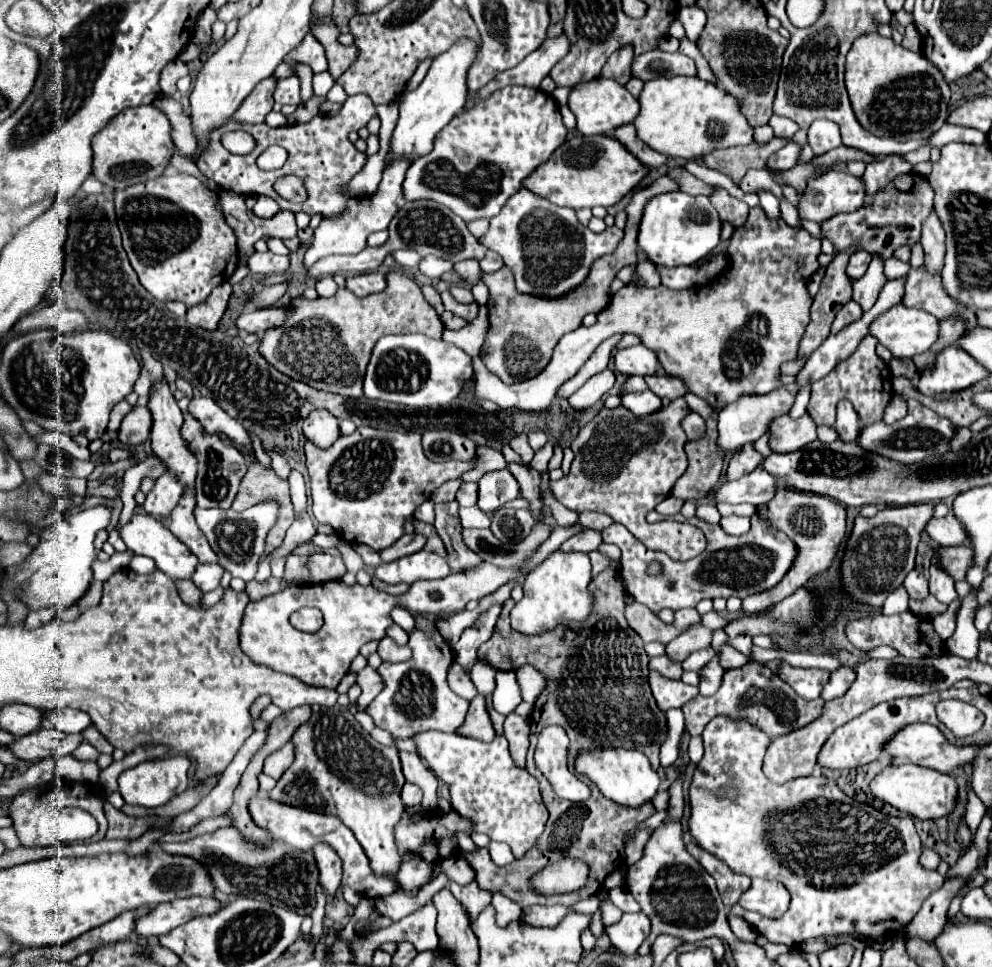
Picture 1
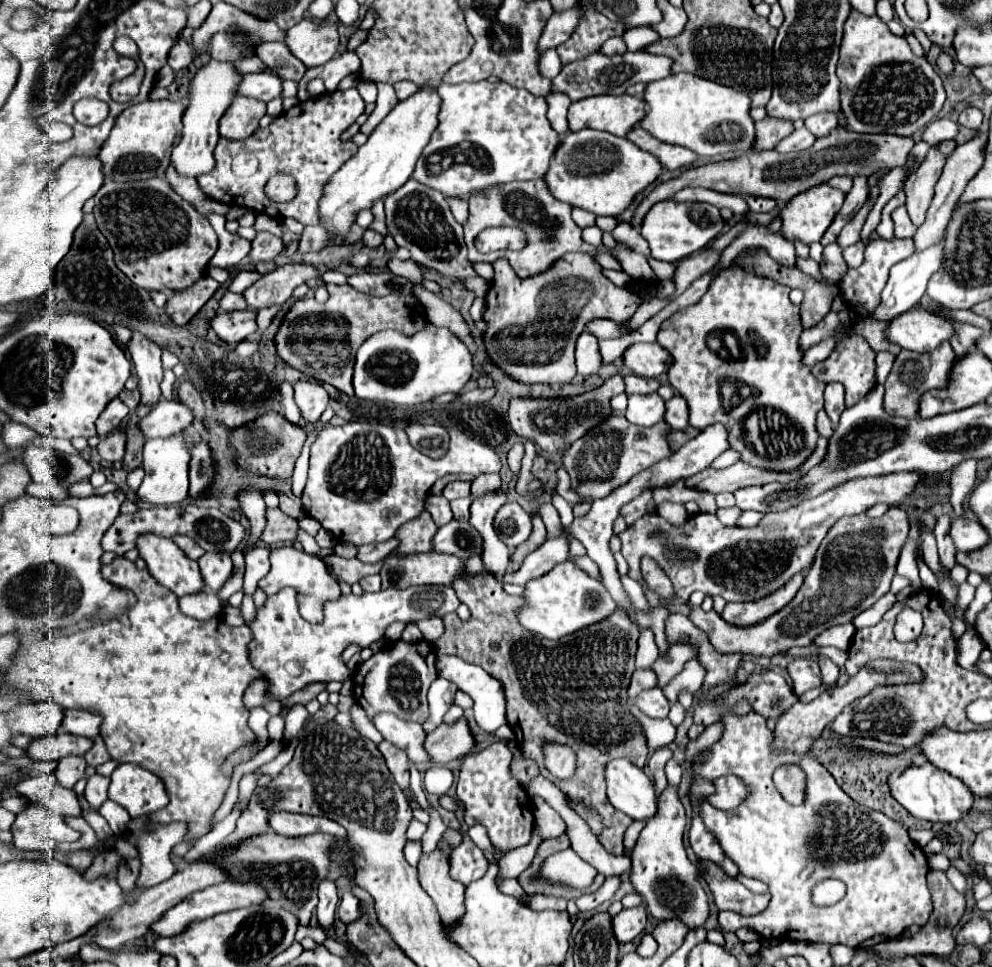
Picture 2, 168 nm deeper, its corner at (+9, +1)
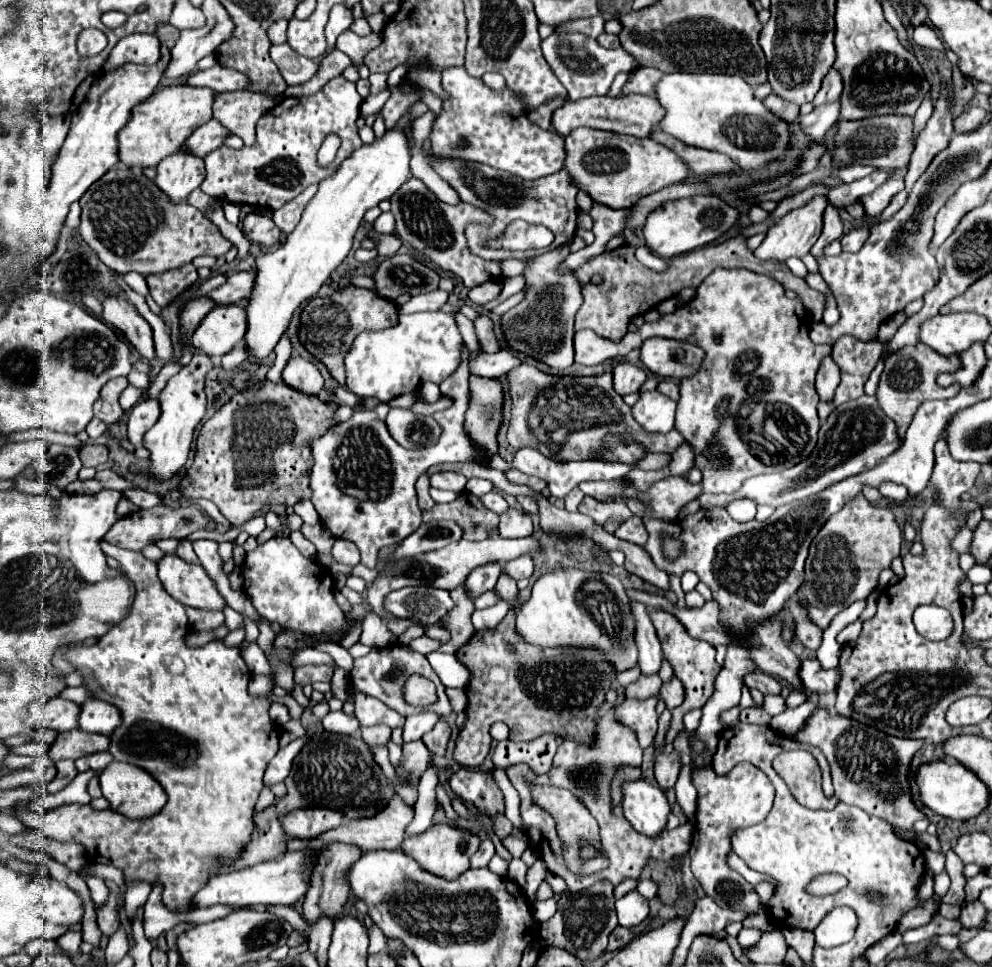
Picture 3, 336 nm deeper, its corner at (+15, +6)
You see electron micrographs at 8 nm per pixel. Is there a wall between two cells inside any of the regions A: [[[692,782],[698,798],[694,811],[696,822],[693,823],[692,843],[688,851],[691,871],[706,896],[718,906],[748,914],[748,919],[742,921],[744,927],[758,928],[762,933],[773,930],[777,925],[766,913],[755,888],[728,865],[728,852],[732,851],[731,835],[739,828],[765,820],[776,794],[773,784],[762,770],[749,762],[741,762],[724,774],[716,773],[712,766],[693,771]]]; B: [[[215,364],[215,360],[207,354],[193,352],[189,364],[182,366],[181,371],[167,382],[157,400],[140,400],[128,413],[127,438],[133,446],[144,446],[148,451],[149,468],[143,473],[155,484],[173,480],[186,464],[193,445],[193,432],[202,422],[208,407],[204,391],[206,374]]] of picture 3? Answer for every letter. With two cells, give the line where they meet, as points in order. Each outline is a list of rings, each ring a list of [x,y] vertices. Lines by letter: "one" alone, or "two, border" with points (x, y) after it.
A: one
B: two, border (158, 399), (160, 414), (156, 422), (141, 438), (142, 445)

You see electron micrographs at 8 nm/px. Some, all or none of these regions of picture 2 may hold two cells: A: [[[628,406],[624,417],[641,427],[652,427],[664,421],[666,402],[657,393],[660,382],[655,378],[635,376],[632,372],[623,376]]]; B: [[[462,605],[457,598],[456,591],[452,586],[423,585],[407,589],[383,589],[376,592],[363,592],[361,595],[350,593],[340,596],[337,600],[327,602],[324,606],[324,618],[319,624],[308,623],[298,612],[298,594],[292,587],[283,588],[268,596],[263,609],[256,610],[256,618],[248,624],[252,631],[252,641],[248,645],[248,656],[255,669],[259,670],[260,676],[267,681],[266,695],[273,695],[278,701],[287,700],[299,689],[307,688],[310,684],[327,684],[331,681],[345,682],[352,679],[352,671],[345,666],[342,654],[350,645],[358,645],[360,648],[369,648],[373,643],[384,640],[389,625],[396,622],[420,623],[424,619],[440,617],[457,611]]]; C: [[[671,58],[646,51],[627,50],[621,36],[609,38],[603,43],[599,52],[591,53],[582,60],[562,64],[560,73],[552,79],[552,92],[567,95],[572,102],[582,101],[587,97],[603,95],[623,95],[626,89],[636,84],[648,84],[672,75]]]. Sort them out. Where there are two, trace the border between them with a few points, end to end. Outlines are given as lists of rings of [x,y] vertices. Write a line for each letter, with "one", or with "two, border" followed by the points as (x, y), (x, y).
A: two, border (656, 392), (630, 394), (628, 396)
B: one
C: two, border (599, 50), (607, 55), (618, 54), (628, 50)

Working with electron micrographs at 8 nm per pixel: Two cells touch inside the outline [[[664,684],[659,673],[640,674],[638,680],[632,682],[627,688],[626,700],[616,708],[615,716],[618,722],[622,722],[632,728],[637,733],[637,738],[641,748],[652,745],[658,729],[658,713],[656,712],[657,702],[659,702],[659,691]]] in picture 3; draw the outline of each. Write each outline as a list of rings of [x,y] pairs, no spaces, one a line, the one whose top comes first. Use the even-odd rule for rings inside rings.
[[[659,673],[640,674],[638,680],[632,682],[627,688],[627,696],[645,699],[651,695],[658,695],[663,684]]]
[[[651,695],[645,699],[626,697],[626,700],[616,708],[615,716],[637,733],[641,748],[652,745],[658,729],[658,713],[656,712],[659,695]]]

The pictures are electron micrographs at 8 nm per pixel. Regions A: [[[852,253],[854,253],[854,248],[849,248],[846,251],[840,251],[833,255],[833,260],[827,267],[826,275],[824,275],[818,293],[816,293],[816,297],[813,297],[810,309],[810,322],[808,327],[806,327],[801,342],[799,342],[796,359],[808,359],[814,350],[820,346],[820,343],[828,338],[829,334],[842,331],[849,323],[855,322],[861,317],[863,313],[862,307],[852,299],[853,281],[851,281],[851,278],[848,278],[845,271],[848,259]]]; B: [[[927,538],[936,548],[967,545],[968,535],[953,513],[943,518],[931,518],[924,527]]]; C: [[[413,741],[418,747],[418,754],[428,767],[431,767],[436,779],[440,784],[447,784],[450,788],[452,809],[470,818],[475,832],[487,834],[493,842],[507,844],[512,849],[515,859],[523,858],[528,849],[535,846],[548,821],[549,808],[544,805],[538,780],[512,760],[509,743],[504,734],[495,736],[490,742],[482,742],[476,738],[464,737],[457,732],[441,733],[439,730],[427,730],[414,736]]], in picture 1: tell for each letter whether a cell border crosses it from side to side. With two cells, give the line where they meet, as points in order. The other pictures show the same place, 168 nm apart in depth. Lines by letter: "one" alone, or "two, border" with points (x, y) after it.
A: two, border (851, 299), (835, 314), (831, 321), (830, 333)
B: one
C: one

